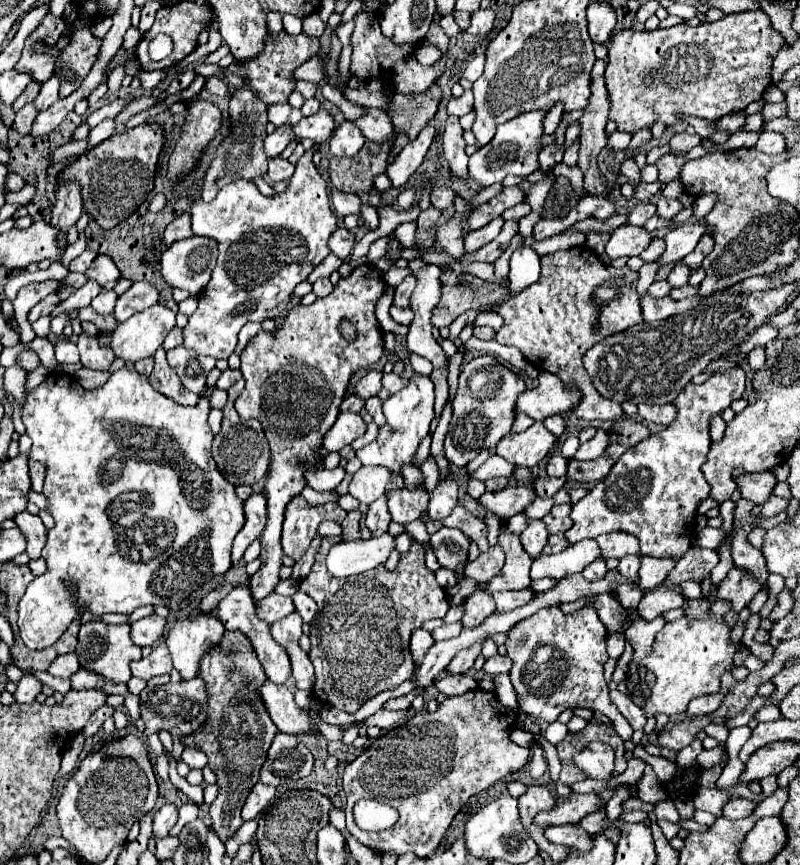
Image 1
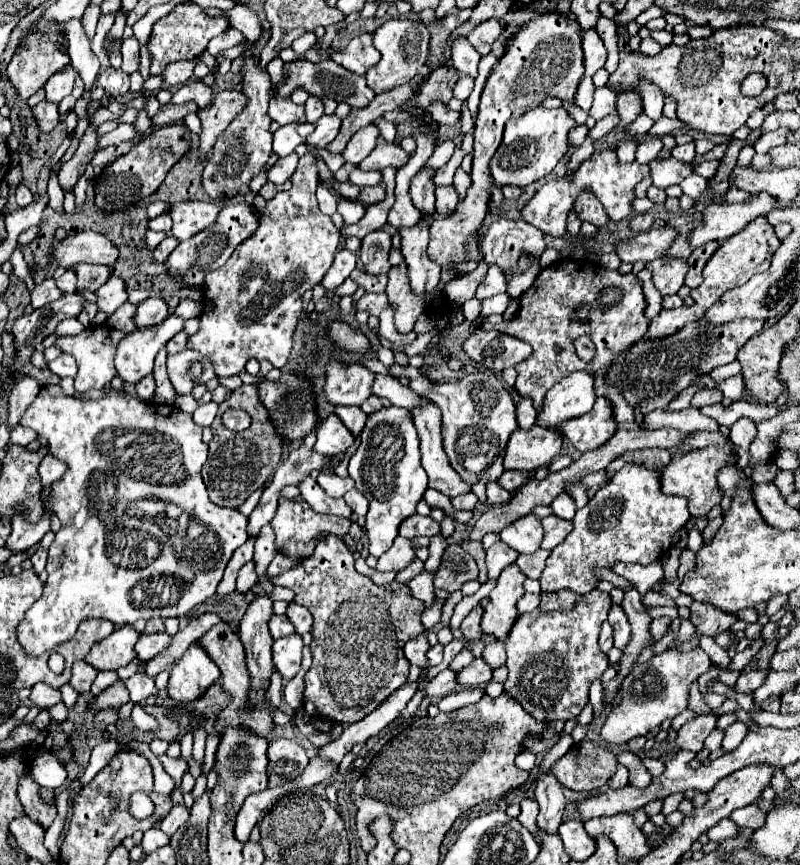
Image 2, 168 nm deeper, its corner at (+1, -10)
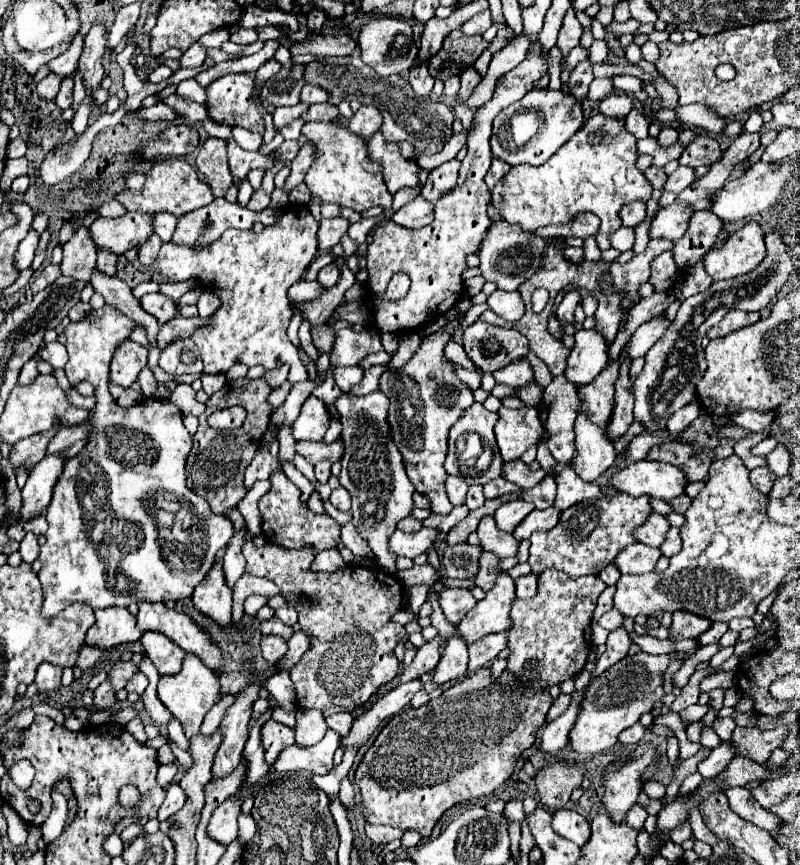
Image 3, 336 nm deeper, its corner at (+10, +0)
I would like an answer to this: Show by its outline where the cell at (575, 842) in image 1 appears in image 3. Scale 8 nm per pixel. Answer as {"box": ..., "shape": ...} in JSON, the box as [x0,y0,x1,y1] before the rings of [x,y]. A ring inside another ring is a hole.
{"box":[553,809,591,847],"shape":[[[559,809],[553,813],[553,829],[561,837],[577,843],[579,847],[583,847],[591,835],[589,821],[577,811],[569,811],[569,809]]]}

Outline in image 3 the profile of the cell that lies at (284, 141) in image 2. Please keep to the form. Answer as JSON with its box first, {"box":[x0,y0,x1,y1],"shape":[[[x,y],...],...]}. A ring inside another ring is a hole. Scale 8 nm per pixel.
{"box":[273,103,309,127],"shape":[[[299,103],[299,105],[293,105],[293,107],[277,107],[275,113],[273,113],[275,127],[285,127],[285,125],[291,123],[293,119],[301,117],[307,109],[309,109],[307,103]]]}

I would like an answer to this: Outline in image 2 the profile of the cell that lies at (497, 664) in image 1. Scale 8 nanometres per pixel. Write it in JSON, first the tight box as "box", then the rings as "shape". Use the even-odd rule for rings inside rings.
{"box":[458,659,492,687],"shape":[[[474,659],[472,665],[458,671],[458,683],[460,685],[476,687],[476,685],[486,685],[490,681],[492,681],[492,669],[484,659]]]}

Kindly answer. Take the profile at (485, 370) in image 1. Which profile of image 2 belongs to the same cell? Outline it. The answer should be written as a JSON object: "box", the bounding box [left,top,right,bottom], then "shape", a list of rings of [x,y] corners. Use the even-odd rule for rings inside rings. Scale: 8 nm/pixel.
{"box":[390,365,518,483],"shape":[[[392,365],[390,367],[392,377],[408,377],[410,387],[422,395],[432,399],[440,409],[442,409],[442,419],[444,419],[444,427],[442,427],[442,435],[444,435],[444,449],[448,453],[450,465],[458,471],[458,475],[466,481],[466,483],[476,483],[478,479],[482,481],[496,481],[498,475],[504,471],[502,467],[502,455],[508,443],[508,437],[518,429],[518,419],[516,419],[516,401],[512,399],[510,391],[504,387],[504,383],[492,375],[492,373],[484,373],[484,371],[472,371],[466,373],[462,379],[454,381],[454,383],[432,383],[428,379],[424,379],[416,367],[400,367],[400,365]],[[482,439],[496,439],[500,441],[500,451],[494,459],[492,465],[488,465],[486,475],[484,473],[470,473],[464,469],[462,461],[468,455],[476,455],[476,443]]]}

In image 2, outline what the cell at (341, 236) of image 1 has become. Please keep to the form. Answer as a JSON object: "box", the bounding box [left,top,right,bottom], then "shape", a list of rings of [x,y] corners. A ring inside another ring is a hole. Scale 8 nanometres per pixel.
{"box":[322,249,356,289],"shape":[[[348,249],[338,251],[330,271],[326,273],[326,279],[322,279],[322,285],[326,289],[336,289],[352,273],[354,265],[356,265],[356,255],[352,251],[348,251]]]}

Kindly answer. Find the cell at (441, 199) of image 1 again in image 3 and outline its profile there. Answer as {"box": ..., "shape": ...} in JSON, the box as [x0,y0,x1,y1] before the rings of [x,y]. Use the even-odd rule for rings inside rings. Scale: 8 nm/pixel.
{"box":[421,159,461,203],"shape":[[[453,159],[449,163],[443,163],[437,169],[433,169],[433,173],[429,173],[425,185],[421,187],[421,195],[425,199],[429,199],[431,203],[437,203],[445,193],[449,193],[455,187],[459,165],[461,165],[461,161]]]}

